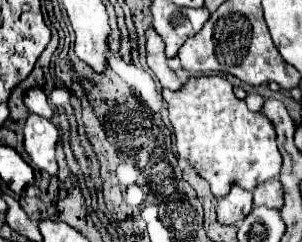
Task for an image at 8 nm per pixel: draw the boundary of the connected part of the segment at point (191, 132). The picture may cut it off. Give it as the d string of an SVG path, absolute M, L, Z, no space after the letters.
M200 75L188 79L178 91L162 89L170 123L176 135L178 157L190 161L194 171L210 183L216 199L230 193L230 185L254 191L262 181L278 177L282 155L276 147L274 127L262 113L252 113L242 99L232 93L232 83L222 75Z

